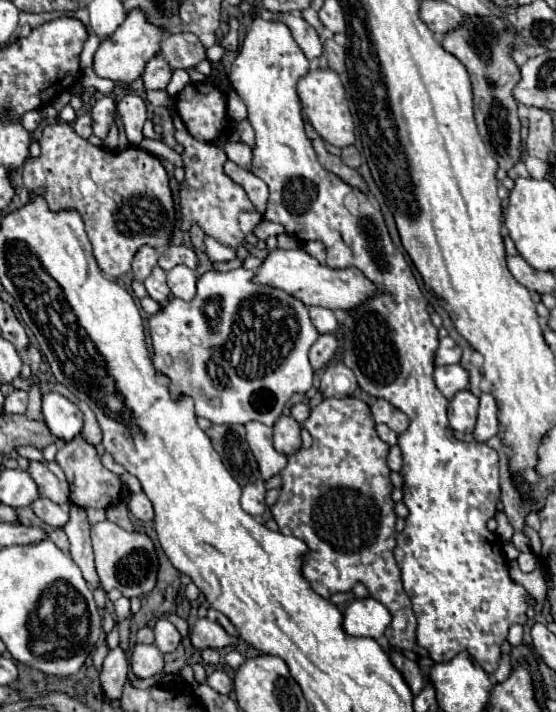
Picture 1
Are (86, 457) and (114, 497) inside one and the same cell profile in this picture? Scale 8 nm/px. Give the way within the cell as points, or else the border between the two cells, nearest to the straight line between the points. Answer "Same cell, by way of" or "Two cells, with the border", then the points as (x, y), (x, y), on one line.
Same cell, by way of (92, 483)

